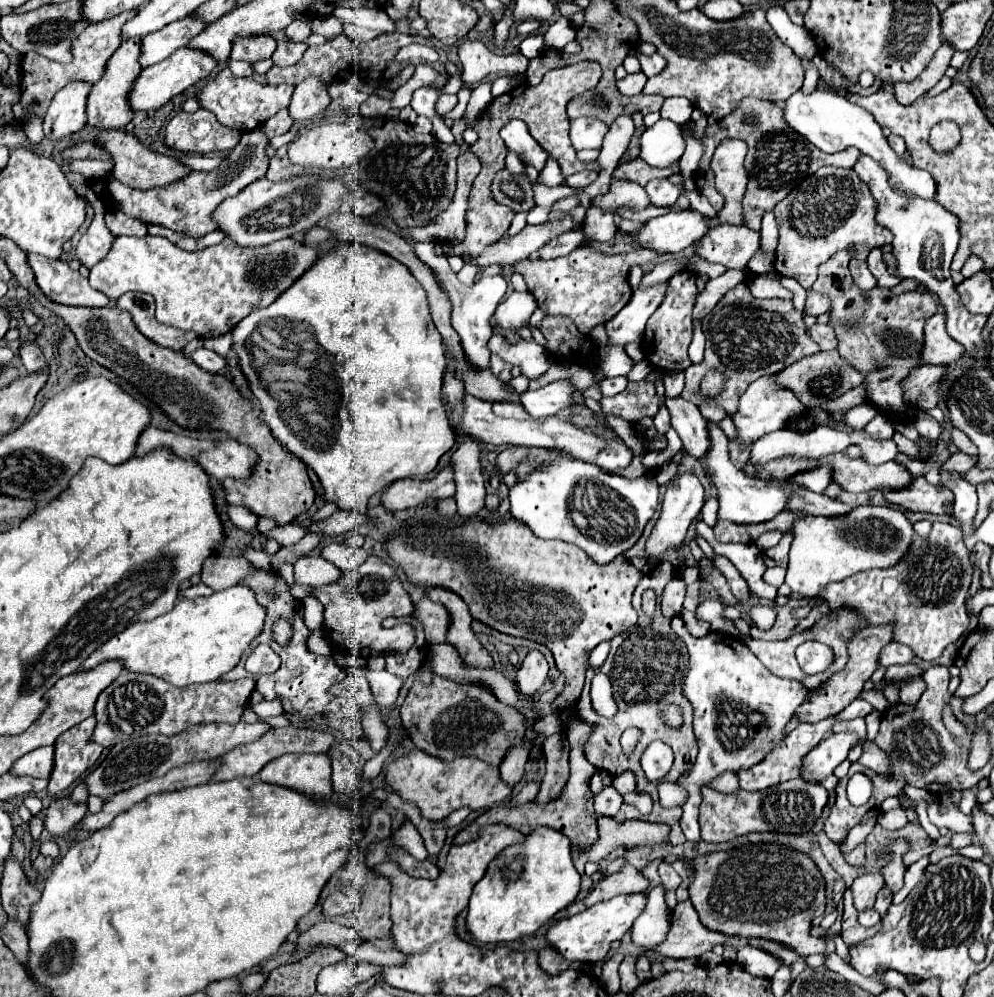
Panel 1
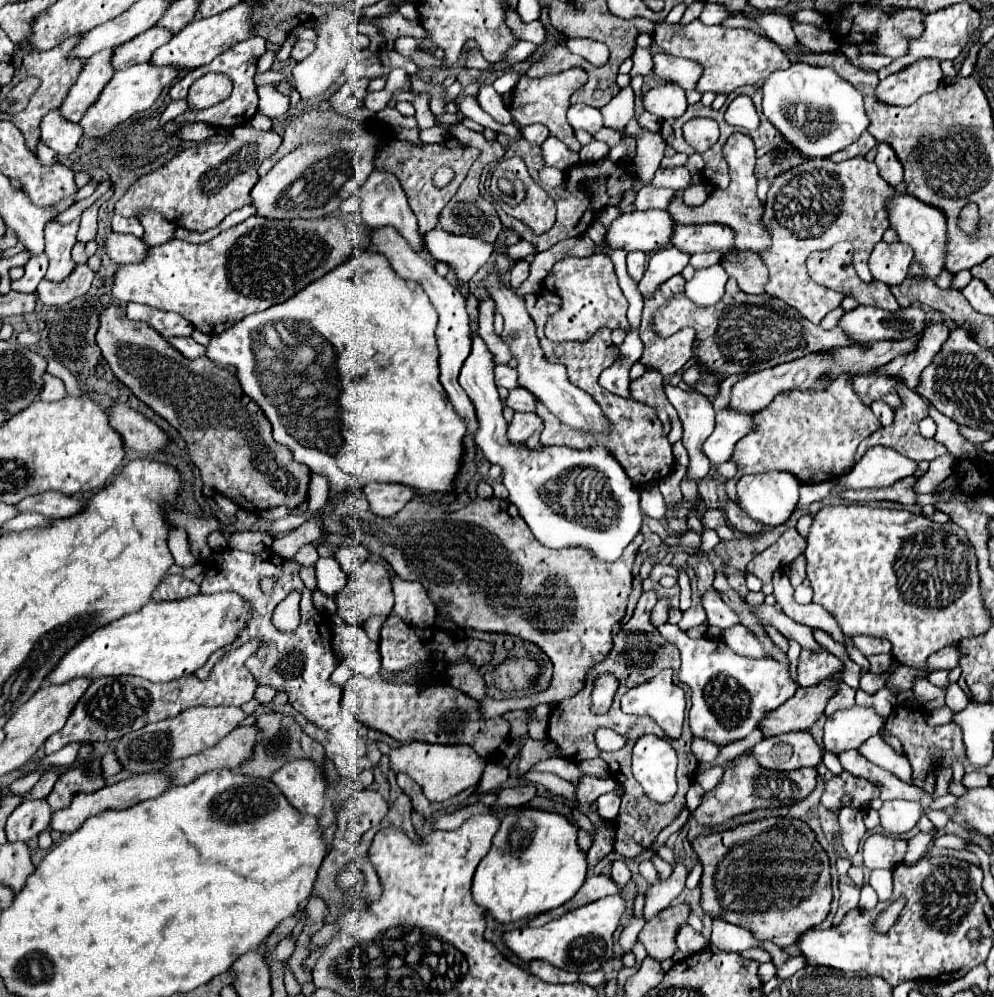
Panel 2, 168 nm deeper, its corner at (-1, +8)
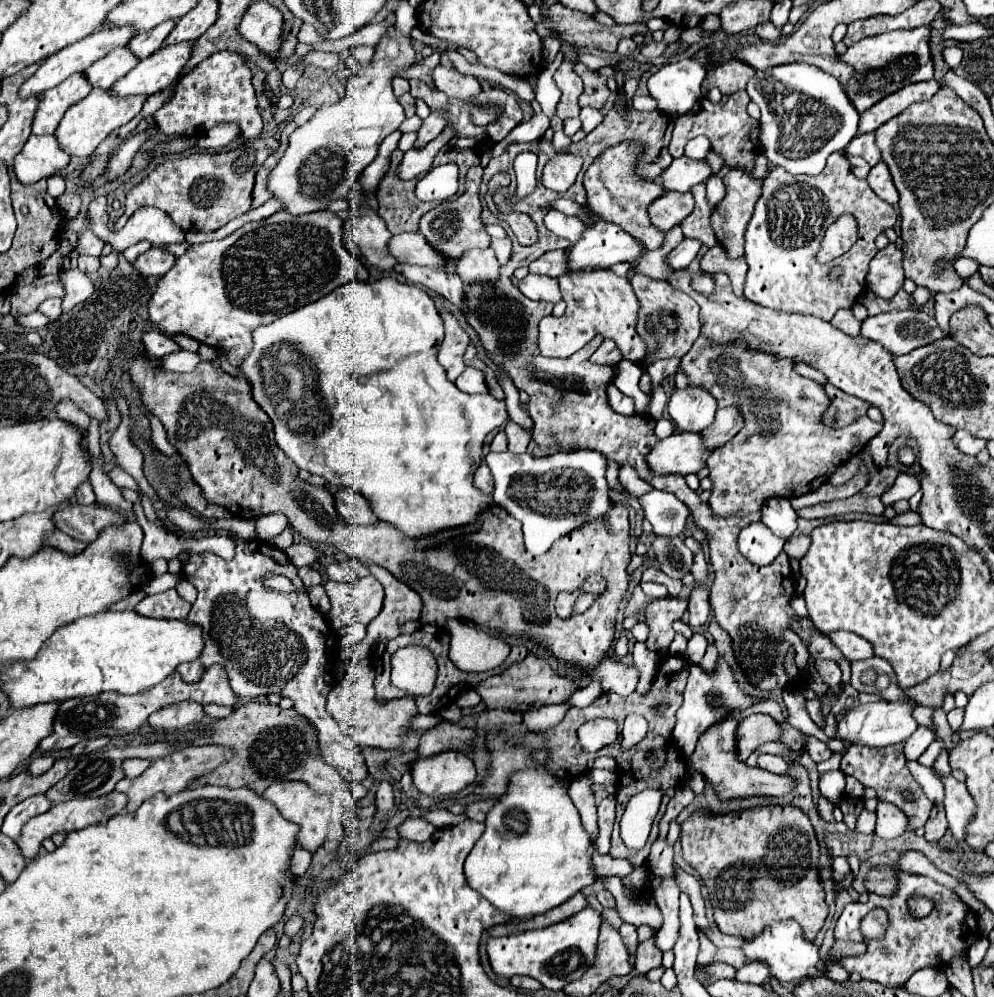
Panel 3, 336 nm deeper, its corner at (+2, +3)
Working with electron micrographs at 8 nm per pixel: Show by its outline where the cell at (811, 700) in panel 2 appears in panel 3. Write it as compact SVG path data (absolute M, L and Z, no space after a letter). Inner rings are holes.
M751 714L749 718L741 720L735 732L739 746L739 760L745 762L759 746L777 740L779 734L781 734L779 724L767 714Z

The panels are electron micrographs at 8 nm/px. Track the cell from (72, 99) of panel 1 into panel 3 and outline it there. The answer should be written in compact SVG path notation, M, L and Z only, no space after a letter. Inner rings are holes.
M29 136L29 140L25 142L23 150L15 156L15 176L21 184L35 184L41 178L49 178L57 172L61 172L67 164L69 164L69 156L59 148L59 144L55 142L55 136Z

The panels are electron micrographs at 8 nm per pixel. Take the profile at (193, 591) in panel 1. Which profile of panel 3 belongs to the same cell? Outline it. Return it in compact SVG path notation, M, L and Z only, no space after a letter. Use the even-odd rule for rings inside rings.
M175 588L155 594L155 596L145 596L135 608L137 614L143 614L147 618L167 618L167 620L185 620L191 604L185 602Z

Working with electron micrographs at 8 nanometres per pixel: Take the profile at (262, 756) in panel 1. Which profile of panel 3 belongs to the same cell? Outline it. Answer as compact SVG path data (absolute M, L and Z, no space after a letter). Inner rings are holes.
M191 746L191 748L179 750L179 752L171 752L161 760L155 760L141 776L137 776L133 780L131 778L123 778L121 782L117 782L115 790L127 796L127 810L135 812L145 800L153 798L155 794L159 794L159 792L167 792L167 794L179 792L193 778L199 778L199 776L215 770L221 762L229 760L231 756L233 756L233 752L229 748L225 748L225 746Z

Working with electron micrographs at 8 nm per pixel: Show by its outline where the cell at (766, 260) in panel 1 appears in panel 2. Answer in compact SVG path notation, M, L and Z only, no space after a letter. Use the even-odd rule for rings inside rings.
M734 133L726 141L722 153L724 153L724 159L726 159L728 169L730 169L730 179L732 179L730 187L724 189L724 191L712 191L708 195L708 199L698 207L690 207L690 205L686 205L682 201L682 197L674 197L668 211L672 213L674 221L678 221L682 225L698 225L698 223L722 223L722 225L728 225L736 233L736 249L762 253L762 249L770 249L770 233L766 233L766 227L762 225L764 205L756 197L754 141L750 141L750 137L744 135L744 133Z

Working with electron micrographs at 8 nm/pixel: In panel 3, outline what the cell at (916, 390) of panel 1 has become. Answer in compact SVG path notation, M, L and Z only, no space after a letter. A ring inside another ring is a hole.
M825 384L825 392L831 400L829 408L823 412L823 422L827 422L827 426L835 426L835 428L841 428L841 426L847 426L851 424L857 416L863 416L869 408L867 402L855 398L855 396L849 396L849 394L843 394L839 388L831 386L831 384Z

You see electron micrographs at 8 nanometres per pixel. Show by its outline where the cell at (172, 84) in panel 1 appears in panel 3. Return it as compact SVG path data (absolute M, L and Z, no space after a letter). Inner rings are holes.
M91 90L91 94L87 98L83 98L81 102L77 102L75 106L71 106L67 110L67 114L63 116L63 120L59 122L57 130L55 130L55 138L59 142L59 146L69 154L69 156L79 156L79 158L87 158L93 154L95 146L101 144L101 140L105 140L115 128L127 124L131 118L135 118L141 108L143 108L143 100L147 96L129 96L129 98L113 98L107 90Z

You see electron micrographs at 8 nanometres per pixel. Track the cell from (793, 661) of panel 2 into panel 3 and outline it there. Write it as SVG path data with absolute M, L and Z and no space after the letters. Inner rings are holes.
M806 700L805 708L809 713L813 722L821 729L824 729L826 725L825 717L822 715L822 704L816 700Z

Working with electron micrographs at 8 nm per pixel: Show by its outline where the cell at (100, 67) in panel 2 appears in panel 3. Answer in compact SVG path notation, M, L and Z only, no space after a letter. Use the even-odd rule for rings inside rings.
M73 74L57 88L43 92L33 118L33 134L53 134L67 108L83 100L89 92L91 84L83 74Z

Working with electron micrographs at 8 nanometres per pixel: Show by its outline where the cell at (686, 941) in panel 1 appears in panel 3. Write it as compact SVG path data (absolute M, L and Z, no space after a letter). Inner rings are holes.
M649 938L647 942L641 942L635 954L635 966L633 966L635 972L639 976L645 976L649 970L659 968L659 966L661 966L661 952L653 944L653 938Z

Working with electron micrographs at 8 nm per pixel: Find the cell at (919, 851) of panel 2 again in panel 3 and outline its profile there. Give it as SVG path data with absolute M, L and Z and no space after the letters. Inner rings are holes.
M935 804L931 810L931 816L925 824L925 840L937 842L945 836L947 830L949 830L949 826L947 826L944 806L943 804Z

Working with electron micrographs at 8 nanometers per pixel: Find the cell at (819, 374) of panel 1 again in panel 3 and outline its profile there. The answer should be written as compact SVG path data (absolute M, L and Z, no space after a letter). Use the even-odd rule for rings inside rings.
M735 406L719 408L713 424L707 426L705 430L701 430L699 436L707 448L715 450L715 448L723 446L725 442L729 442L741 430L741 426L743 426L743 418Z

